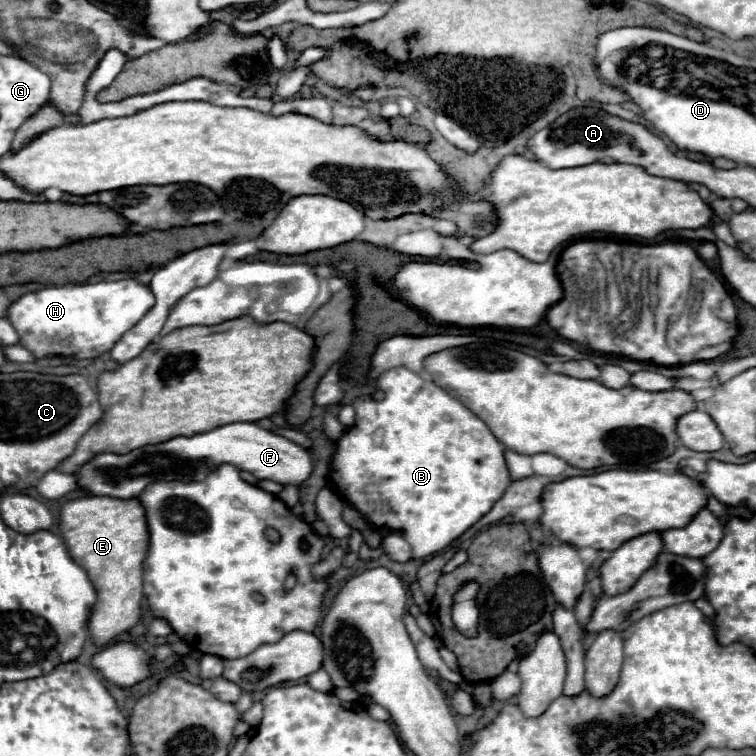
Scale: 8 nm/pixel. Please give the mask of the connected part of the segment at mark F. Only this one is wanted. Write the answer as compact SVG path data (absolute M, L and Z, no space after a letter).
M230 423L230 425L222 425L216 427L212 431L206 433L198 433L192 437L174 437L166 443L158 443L158 445L146 445L140 449L134 449L128 455L114 455L114 453L106 453L106 455L98 455L92 461L88 461L86 465L80 467L80 471L76 473L82 489L90 495L106 495L106 497L114 497L114 499L130 499L136 497L138 493L144 491L146 485L154 483L154 481L202 481L210 471L214 471L216 467L220 467L222 463L230 463L242 471L252 473L256 479L270 479L282 485L300 485L304 479L308 479L308 475L312 473L312 459L310 453L306 449L302 449L300 445L296 445L294 441L288 441L280 435L272 435L266 429L260 429L256 423Z

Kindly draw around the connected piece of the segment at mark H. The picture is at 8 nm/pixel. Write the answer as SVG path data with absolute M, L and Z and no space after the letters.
M135 278L62 287L50 285L12 303L8 319L20 335L20 345L30 349L38 359L48 353L64 359L92 359L110 351L114 343L154 307L154 303L156 297L150 287L138 283Z

